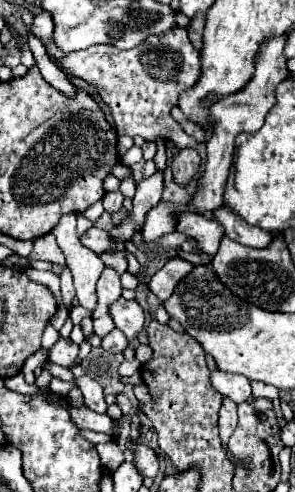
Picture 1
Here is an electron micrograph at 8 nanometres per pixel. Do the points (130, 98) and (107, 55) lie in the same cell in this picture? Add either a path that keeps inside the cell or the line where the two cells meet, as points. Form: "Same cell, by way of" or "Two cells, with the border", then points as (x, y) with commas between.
Same cell, by way of (134, 92), (114, 81)

